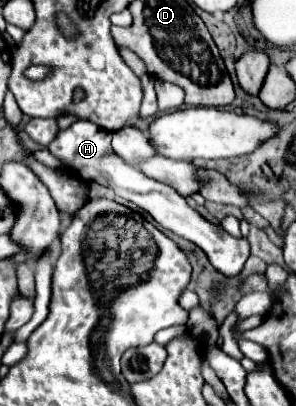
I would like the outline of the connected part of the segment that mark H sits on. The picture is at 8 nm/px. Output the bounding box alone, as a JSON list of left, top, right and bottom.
[47,121,251,277]

